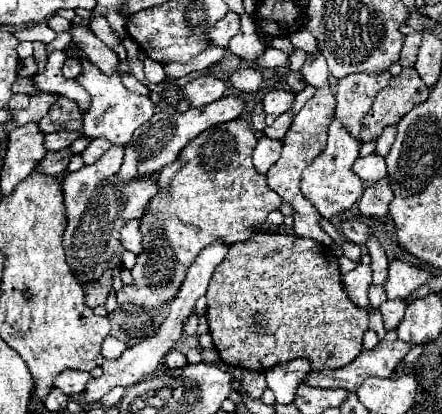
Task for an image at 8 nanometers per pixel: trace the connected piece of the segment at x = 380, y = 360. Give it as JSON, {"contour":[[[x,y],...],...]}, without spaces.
{"contour":[[[391,330],[387,332],[387,336],[373,348],[373,350],[361,350],[359,356],[349,362],[347,366],[341,366],[341,368],[335,368],[335,370],[311,370],[307,374],[307,378],[303,380],[307,386],[321,386],[321,388],[345,388],[345,390],[351,390],[355,392],[363,380],[367,380],[369,376],[377,376],[377,378],[391,378],[393,372],[395,372],[395,366],[405,358],[405,354],[409,352],[409,344],[401,342],[397,338],[397,332]]]}

